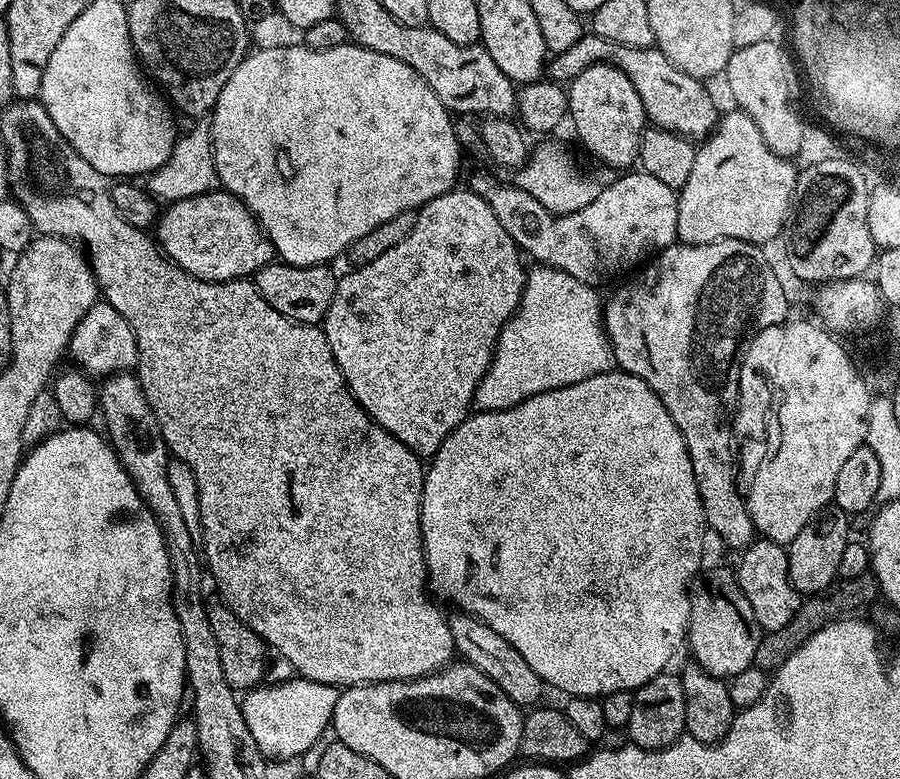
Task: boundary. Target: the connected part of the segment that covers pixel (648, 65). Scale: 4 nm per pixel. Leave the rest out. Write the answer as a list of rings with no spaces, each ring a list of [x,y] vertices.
[[[585,34],[578,38],[578,42],[574,42],[574,46],[570,46],[570,50],[557,52],[547,61],[547,79],[567,85],[578,74],[582,74],[582,70],[586,70],[590,62],[607,62],[622,70],[622,74],[626,74],[626,78],[634,82],[634,90],[638,90],[638,98],[642,98],[645,117],[655,127],[689,138],[707,137],[715,128],[718,104],[712,99],[709,89],[690,74],[682,74],[682,70],[674,67],[666,54],[662,54],[655,46],[631,48],[618,42],[603,40],[601,36]]]

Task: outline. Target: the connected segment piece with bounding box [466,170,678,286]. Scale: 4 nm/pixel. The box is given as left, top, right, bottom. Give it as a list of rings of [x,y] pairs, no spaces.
[[[628,170],[620,176],[613,179],[606,186],[602,194],[598,195],[598,198],[588,206],[582,206],[582,210],[578,210],[574,214],[566,214],[565,216],[556,216],[550,210],[546,210],[533,195],[526,193],[524,190],[516,187],[512,182],[503,184],[500,180],[495,180],[488,172],[476,172],[469,178],[468,184],[466,184],[467,191],[478,194],[478,198],[482,198],[490,206],[490,210],[494,210],[494,218],[498,218],[498,223],[502,226],[502,230],[506,230],[506,234],[510,234],[510,238],[516,243],[517,248],[521,253],[530,255],[536,259],[535,263],[540,266],[547,266],[550,268],[557,268],[560,272],[570,274],[574,278],[578,278],[578,282],[586,282],[593,286],[600,286],[603,280],[608,280],[611,276],[616,276],[619,272],[624,272],[627,268],[635,269],[637,266],[643,265],[649,258],[655,257],[657,254],[669,248],[671,244],[677,243],[676,231],[678,230],[678,192],[677,189],[664,185],[662,182],[658,182],[658,178],[654,178],[654,174],[645,172],[643,170]]]

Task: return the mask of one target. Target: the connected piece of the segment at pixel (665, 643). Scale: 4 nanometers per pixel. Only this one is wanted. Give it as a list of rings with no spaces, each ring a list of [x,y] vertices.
[[[619,370],[603,372],[594,378],[574,382],[565,388],[534,394],[530,398],[518,402],[518,406],[510,406],[506,410],[476,412],[469,415],[468,419],[463,420],[445,438],[435,456],[431,457],[424,474],[424,489],[420,503],[420,537],[424,543],[424,563],[428,566],[428,582],[431,591],[437,597],[445,596],[450,603],[456,604],[452,606],[455,606],[459,611],[466,612],[469,616],[477,616],[483,624],[490,626],[498,634],[502,634],[502,638],[506,638],[506,642],[510,642],[510,646],[514,646],[514,650],[518,650],[518,654],[522,654],[522,658],[526,658],[530,670],[534,670],[534,674],[538,674],[538,678],[542,678],[549,689],[557,688],[558,691],[564,692],[565,697],[603,698],[612,692],[632,692],[646,682],[650,682],[650,678],[661,675],[667,669],[664,667],[671,662],[672,655],[679,648],[683,649],[686,644],[688,619],[690,618],[690,598],[692,597],[690,589],[693,580],[696,579],[702,568],[700,559],[704,556],[704,532],[706,533],[704,507],[698,494],[698,482],[694,478],[694,466],[690,466],[690,454],[686,450],[686,442],[682,438],[678,426],[674,426],[674,418],[670,418],[666,406],[662,406],[662,398],[658,398],[658,394],[654,394],[654,390],[650,390],[650,386],[646,386],[646,382],[642,378],[629,372]]]

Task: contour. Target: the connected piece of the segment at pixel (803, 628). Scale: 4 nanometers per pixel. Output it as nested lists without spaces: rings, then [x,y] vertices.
[[[871,574],[849,580],[837,579],[830,586],[826,586],[826,590],[805,595],[800,601],[794,618],[790,618],[790,622],[786,622],[786,626],[782,626],[782,630],[764,632],[761,635],[758,650],[752,659],[753,665],[766,673],[775,673],[777,668],[784,665],[786,658],[790,658],[790,654],[794,654],[794,650],[798,650],[809,638],[818,634],[818,630],[839,620],[855,617],[857,614],[863,613],[860,612],[863,608],[871,609],[877,603],[879,596],[880,584]]]

